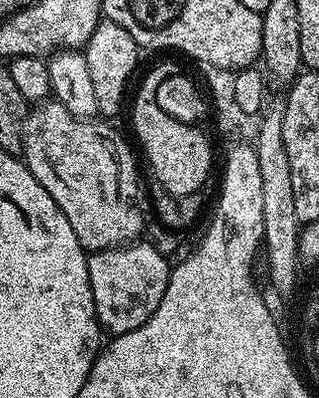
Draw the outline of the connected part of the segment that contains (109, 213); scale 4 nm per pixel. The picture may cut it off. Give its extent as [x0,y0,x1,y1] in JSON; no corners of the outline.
[23,99,145,251]

